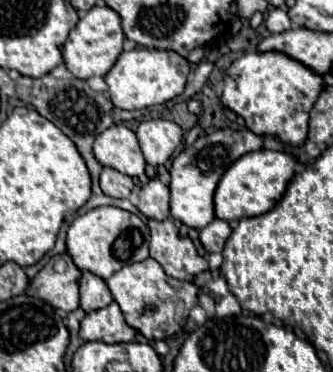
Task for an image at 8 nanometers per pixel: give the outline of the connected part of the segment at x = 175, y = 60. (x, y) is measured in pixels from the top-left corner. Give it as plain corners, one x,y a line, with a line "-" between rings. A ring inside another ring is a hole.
136,48
130,52
122,52
114,68
106,74
110,100
114,106
122,110
138,110
154,104
164,104
184,92
188,72
190,62
176,52
150,50
150,48

